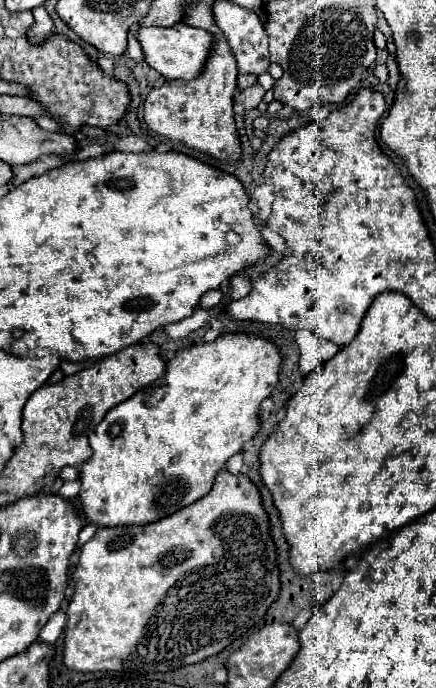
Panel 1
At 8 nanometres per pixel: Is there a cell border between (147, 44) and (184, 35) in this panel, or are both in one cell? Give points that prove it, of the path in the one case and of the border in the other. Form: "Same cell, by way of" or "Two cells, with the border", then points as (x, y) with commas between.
Same cell, by way of (179, 45)

